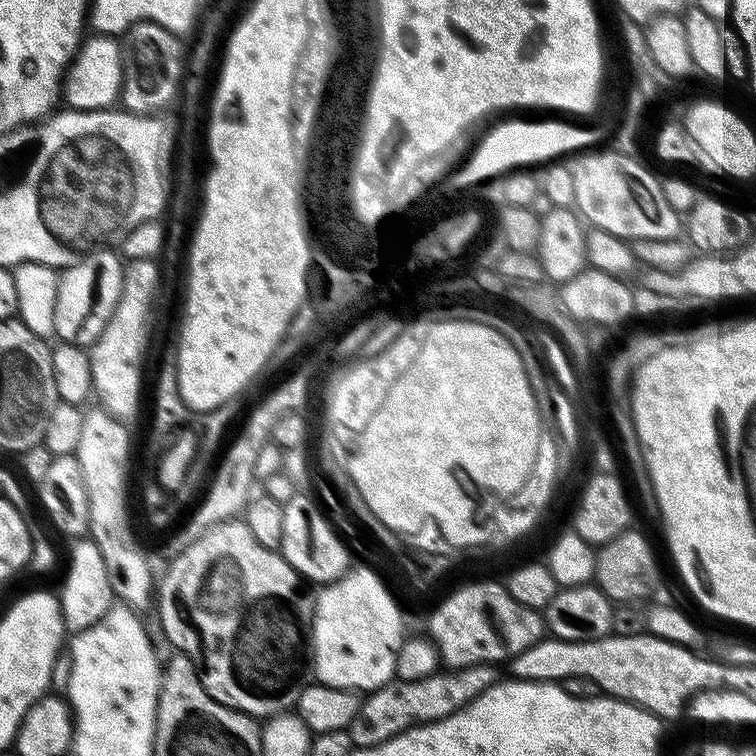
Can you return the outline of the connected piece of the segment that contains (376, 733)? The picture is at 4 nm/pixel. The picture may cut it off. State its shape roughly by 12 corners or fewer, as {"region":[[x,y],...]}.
{"region":[[490,664],[384,684],[347,729],[356,750],[461,712],[497,687]]}

